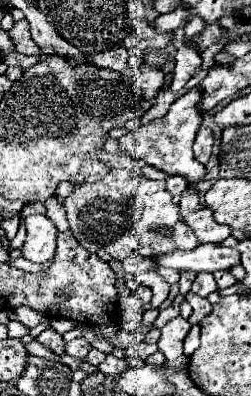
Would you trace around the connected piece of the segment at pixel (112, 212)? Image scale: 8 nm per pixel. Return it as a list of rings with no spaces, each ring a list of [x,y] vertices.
[[[110,170],[110,174],[96,184],[80,184],[72,190],[72,194],[64,200],[64,208],[68,214],[70,230],[78,238],[78,242],[98,254],[100,260],[124,260],[128,256],[140,254],[146,258],[156,258],[162,254],[170,254],[174,250],[192,250],[200,244],[194,230],[182,220],[180,206],[172,202],[172,194],[164,188],[162,180],[146,180],[138,178],[132,170]]]

